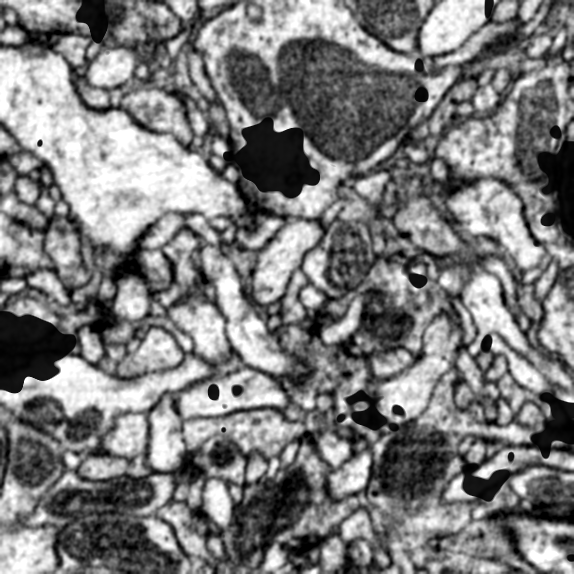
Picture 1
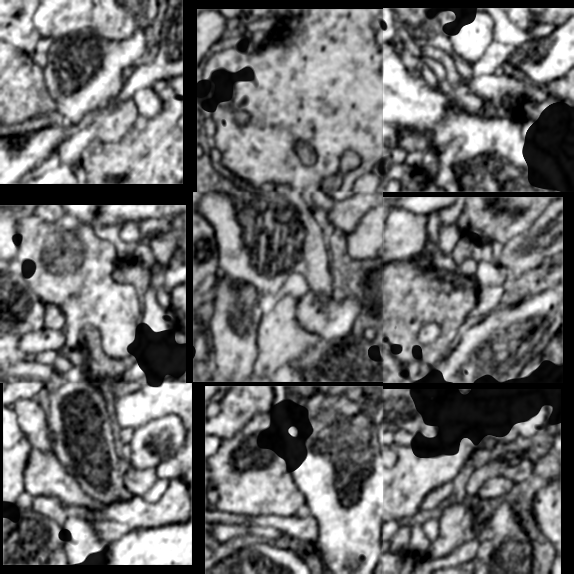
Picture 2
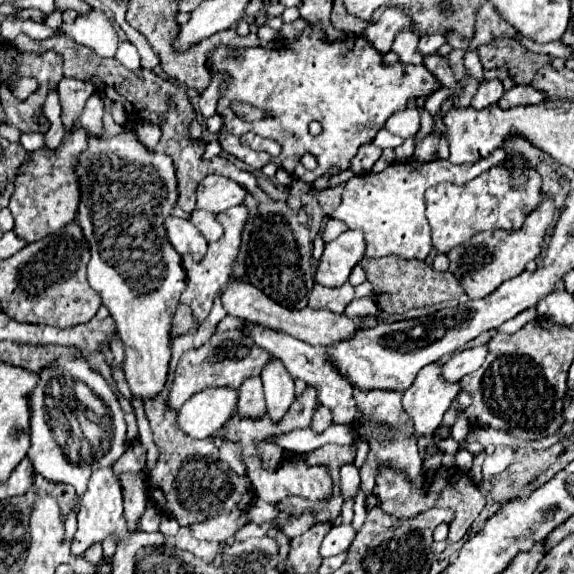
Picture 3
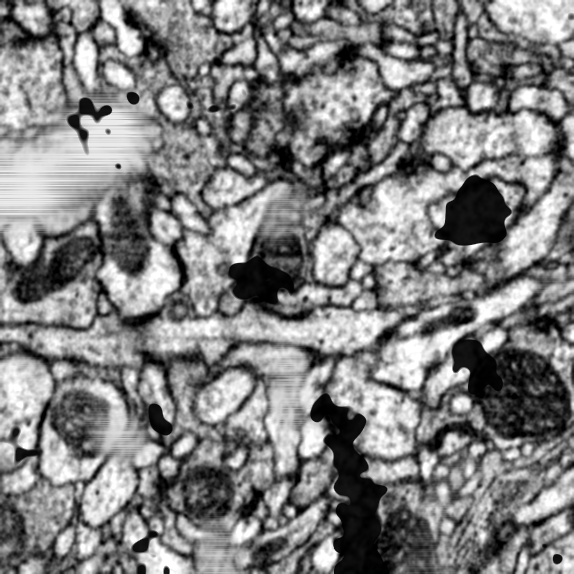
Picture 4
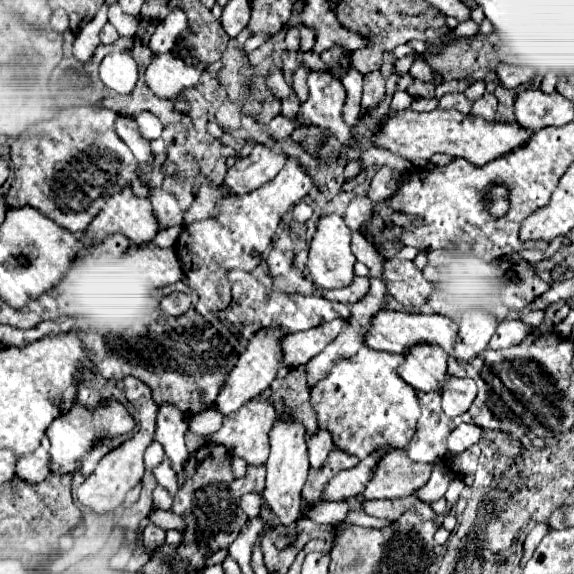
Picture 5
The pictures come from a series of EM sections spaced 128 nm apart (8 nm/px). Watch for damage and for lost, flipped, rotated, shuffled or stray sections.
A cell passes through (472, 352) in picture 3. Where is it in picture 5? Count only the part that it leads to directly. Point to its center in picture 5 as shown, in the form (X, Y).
(509, 333)

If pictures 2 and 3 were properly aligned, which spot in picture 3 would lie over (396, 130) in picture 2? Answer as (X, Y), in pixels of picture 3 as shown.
(14, 122)

